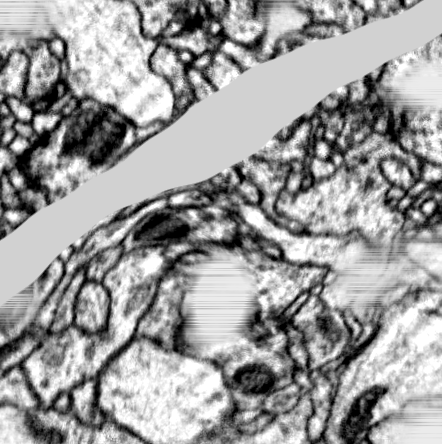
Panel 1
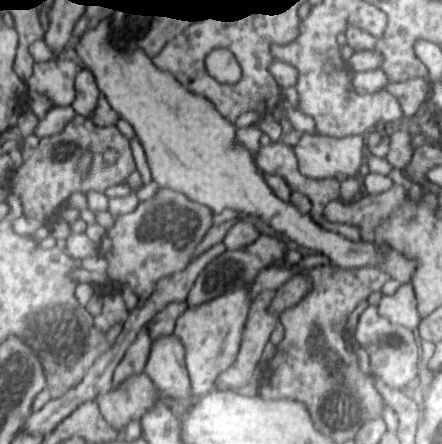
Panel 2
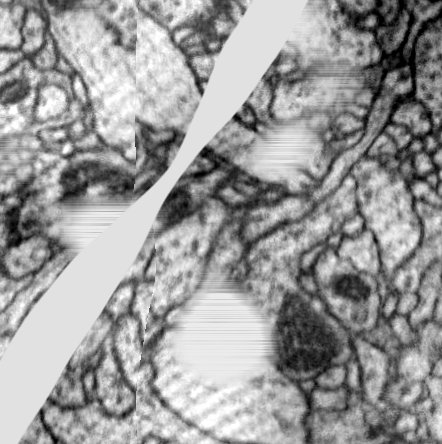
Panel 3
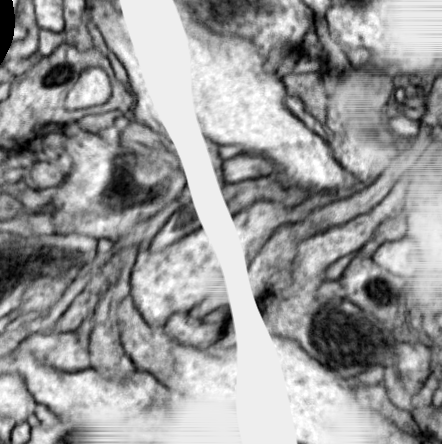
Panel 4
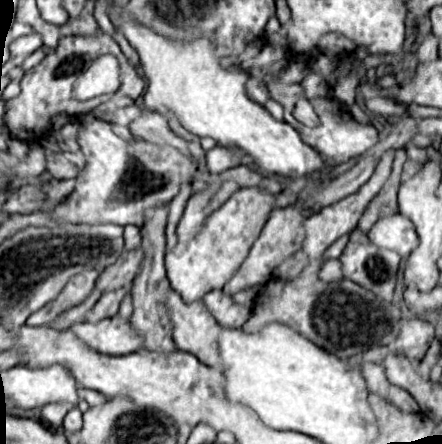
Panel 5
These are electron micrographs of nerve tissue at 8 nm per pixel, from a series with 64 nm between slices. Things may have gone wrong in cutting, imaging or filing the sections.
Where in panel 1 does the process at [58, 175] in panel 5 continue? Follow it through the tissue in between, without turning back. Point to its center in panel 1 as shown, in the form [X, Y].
[1, 161]

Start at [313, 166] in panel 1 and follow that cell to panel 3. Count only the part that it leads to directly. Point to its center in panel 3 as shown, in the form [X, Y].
[345, 123]

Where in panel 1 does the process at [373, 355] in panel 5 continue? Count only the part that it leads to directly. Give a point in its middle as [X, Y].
[280, 402]

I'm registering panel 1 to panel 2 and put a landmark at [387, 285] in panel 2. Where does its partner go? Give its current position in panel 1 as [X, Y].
[329, 275]

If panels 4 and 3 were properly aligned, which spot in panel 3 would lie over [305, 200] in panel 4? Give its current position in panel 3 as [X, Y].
[255, 197]

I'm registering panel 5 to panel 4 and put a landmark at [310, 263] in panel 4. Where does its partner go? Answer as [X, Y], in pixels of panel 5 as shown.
[312, 243]

